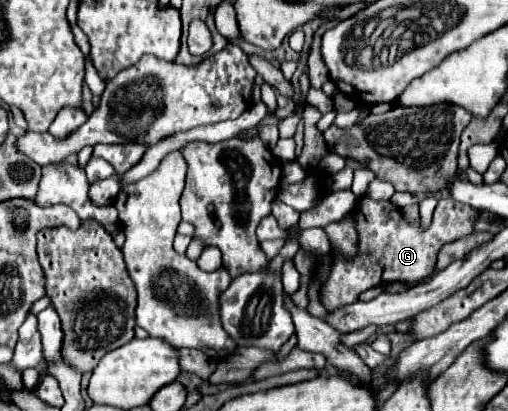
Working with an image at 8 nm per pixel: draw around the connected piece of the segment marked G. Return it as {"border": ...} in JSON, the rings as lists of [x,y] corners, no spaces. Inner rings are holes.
{"border":[[[369,196],[357,198],[353,208],[353,222],[357,224],[359,248],[357,256],[345,260],[341,252],[331,252],[331,270],[321,288],[321,304],[333,312],[339,306],[351,304],[359,298],[367,288],[375,288],[381,282],[419,282],[429,276],[437,262],[437,252],[443,244],[453,242],[457,238],[469,236],[475,230],[475,222],[481,216],[481,210],[471,206],[453,202],[451,198],[441,198],[429,228],[421,228],[421,224],[411,224],[405,220],[401,208],[397,208],[391,200],[373,200]]]}

